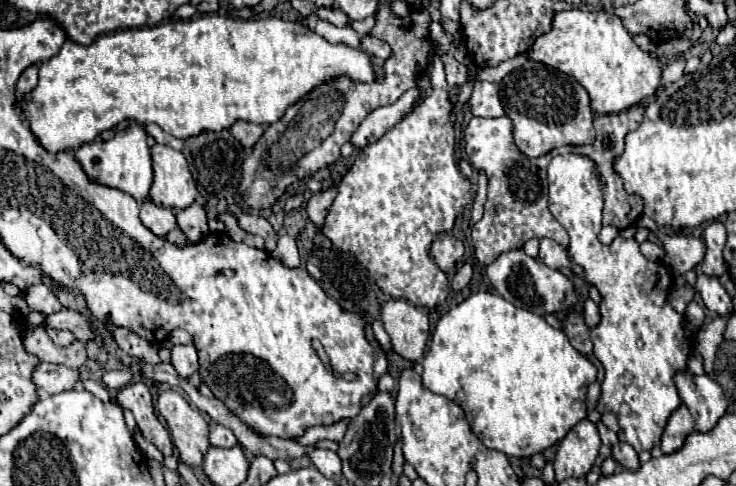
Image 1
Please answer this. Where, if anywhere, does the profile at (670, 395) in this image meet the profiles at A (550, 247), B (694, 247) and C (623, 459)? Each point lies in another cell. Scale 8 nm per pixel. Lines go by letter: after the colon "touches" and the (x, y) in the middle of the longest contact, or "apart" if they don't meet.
A: touches (567, 255)
B: touches (667, 268)
C: touches (630, 445)

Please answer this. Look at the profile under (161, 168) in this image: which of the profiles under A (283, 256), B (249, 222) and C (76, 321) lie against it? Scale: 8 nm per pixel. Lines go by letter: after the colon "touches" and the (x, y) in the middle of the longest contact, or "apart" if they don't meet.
A: apart
B: apart
C: apart

